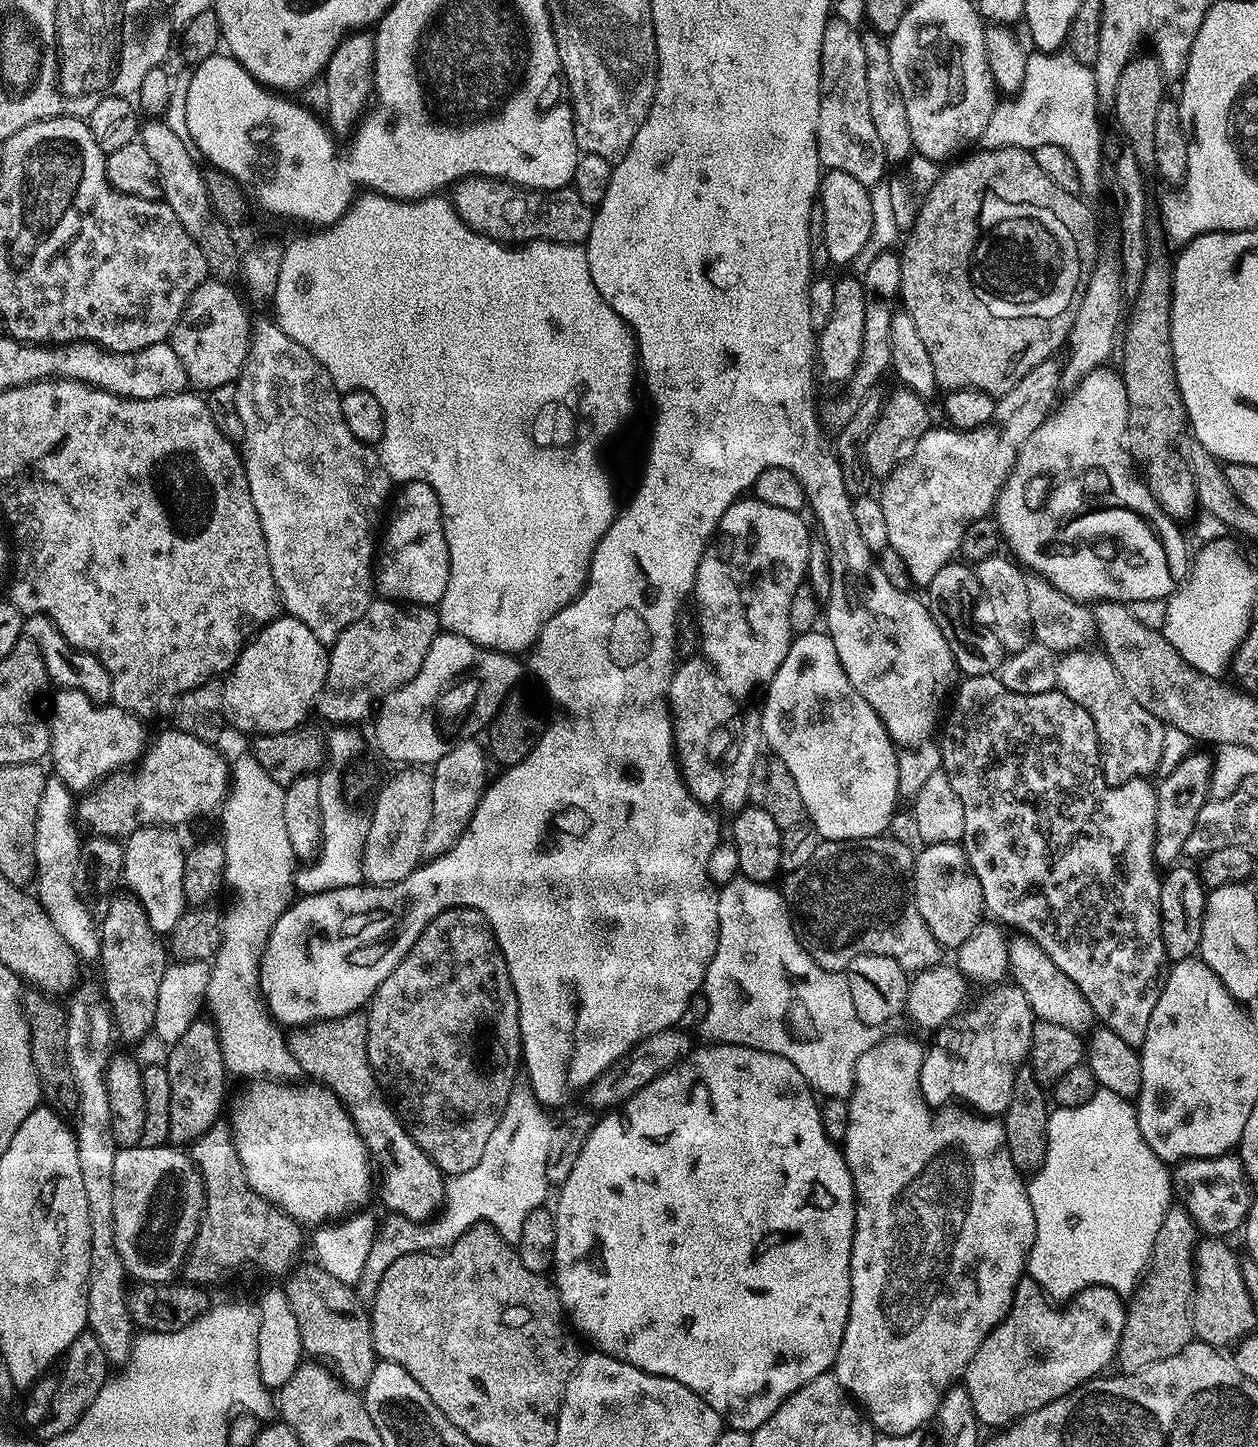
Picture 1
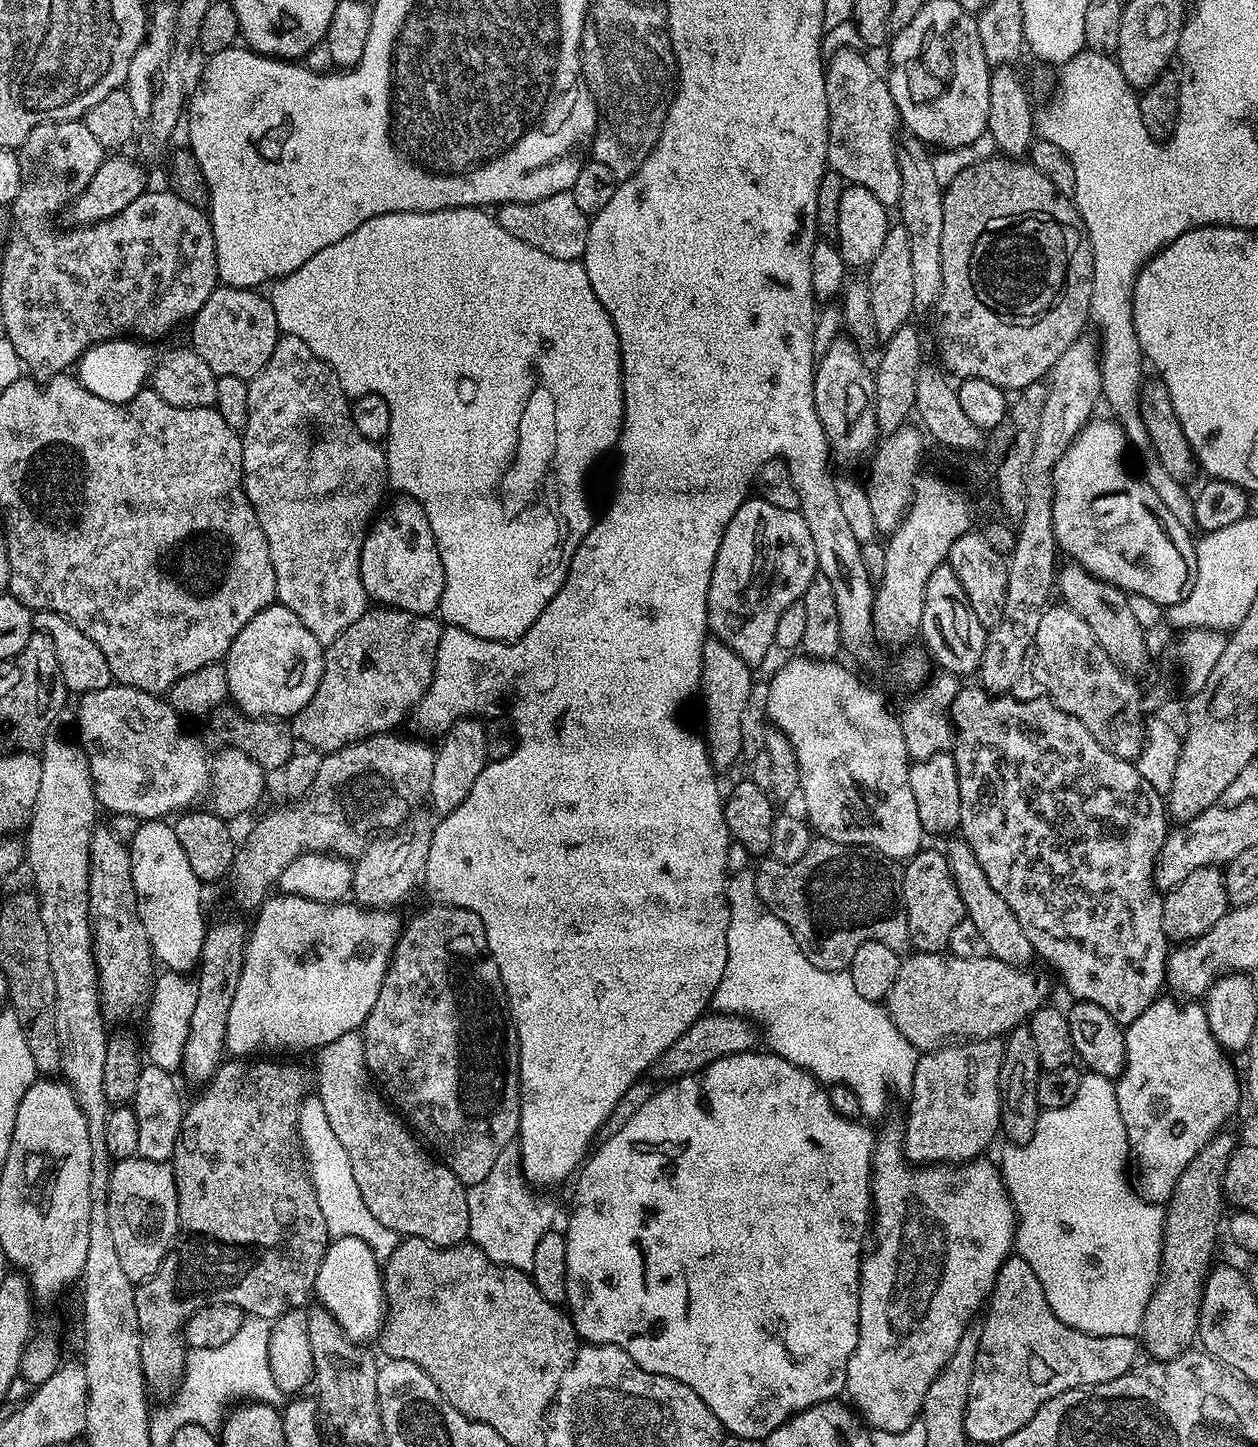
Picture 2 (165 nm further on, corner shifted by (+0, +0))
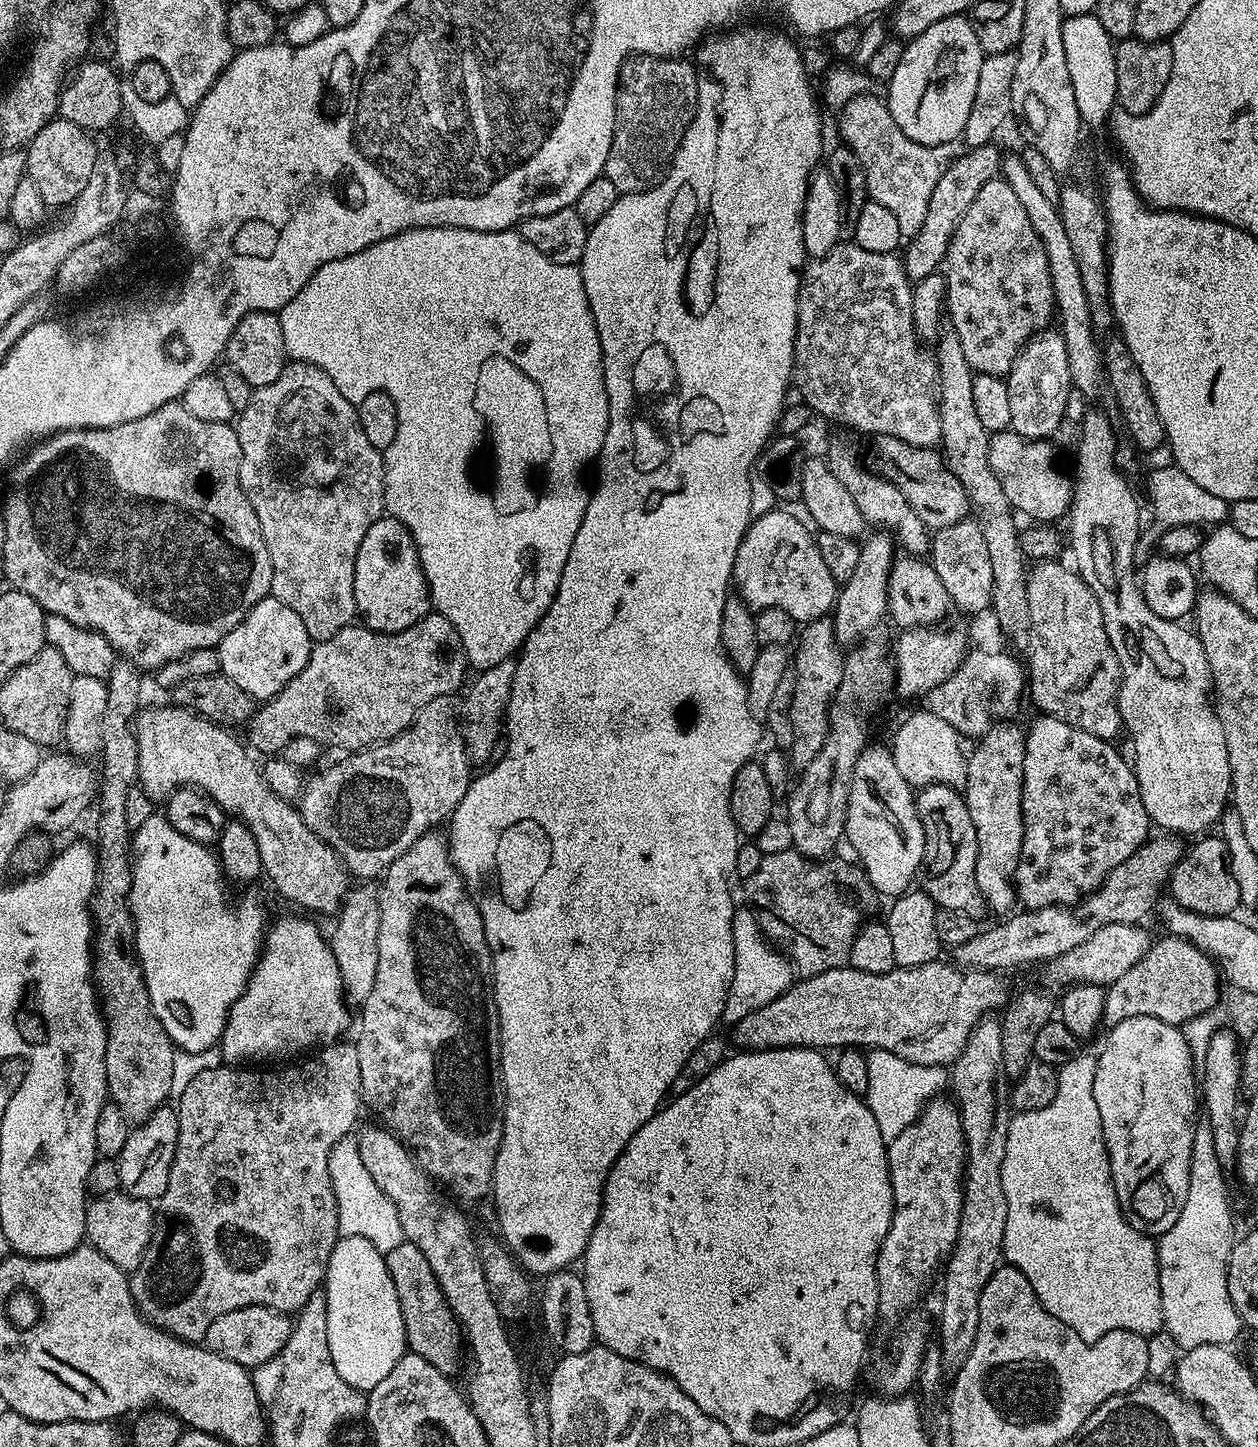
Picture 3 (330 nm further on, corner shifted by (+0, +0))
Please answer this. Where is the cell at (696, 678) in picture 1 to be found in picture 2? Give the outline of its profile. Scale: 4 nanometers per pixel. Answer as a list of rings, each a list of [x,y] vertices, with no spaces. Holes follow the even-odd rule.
[[[715,638],[705,639],[702,646],[702,670],[700,671],[700,686],[698,696],[704,699],[704,732],[709,753],[712,757],[712,767],[716,770],[728,768],[736,759],[741,759],[740,743],[742,742],[742,714],[748,709],[748,701],[752,699],[752,685],[754,677],[750,669],[749,661],[738,658],[730,646],[726,646]]]

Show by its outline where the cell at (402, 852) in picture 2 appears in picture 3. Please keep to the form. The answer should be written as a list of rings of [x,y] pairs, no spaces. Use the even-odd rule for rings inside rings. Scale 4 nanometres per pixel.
[[[372,886],[353,887],[344,898],[344,903],[340,905],[340,911],[335,917],[336,929],[330,932],[330,943],[332,953],[338,962],[338,970],[344,979],[344,995],[353,1005],[363,1005],[366,998],[370,998],[370,990],[374,986],[374,974],[378,974],[378,922],[380,921],[380,911],[378,902],[380,897],[377,889]]]

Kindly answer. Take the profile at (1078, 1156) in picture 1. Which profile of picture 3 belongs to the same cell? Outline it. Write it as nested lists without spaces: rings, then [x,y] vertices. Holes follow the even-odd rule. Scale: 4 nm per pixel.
[[[1081,1054],[1070,1062],[1059,1065],[1058,1068],[1058,1094],[1054,1094],[1054,1102],[1042,1110],[1033,1112],[1016,1112],[1008,1121],[1006,1134],[1006,1158],[1002,1158],[1002,1190],[1006,1194],[1006,1234],[1004,1235],[1003,1259],[1022,1274],[1026,1274],[1026,1282],[1034,1286],[1034,1294],[1038,1294],[1038,1302],[1058,1322],[1066,1322],[1078,1338],[1088,1344],[1093,1344],[1098,1338],[1110,1334],[1110,1330],[1130,1330],[1139,1336],[1155,1337],[1156,1331],[1164,1328],[1162,1312],[1162,1293],[1159,1290],[1159,1267],[1156,1264],[1157,1241],[1145,1232],[1134,1230],[1130,1222],[1122,1214],[1118,1206],[1116,1191],[1112,1185],[1112,1175],[1108,1165],[1108,1151],[1104,1145],[1102,1134],[1102,1118],[1098,1114],[1098,1102],[1094,1102],[1094,1070],[1095,1059],[1090,1055]]]

